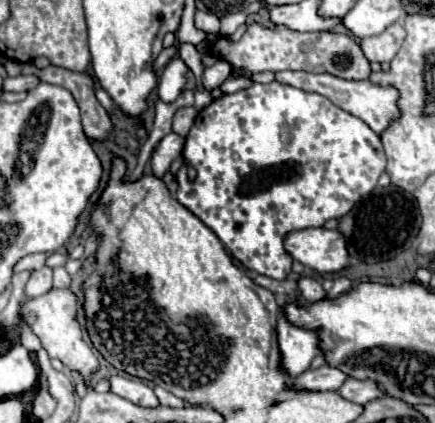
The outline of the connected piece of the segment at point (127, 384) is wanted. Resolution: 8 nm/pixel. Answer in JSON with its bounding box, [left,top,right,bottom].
[107,375,159,407]

